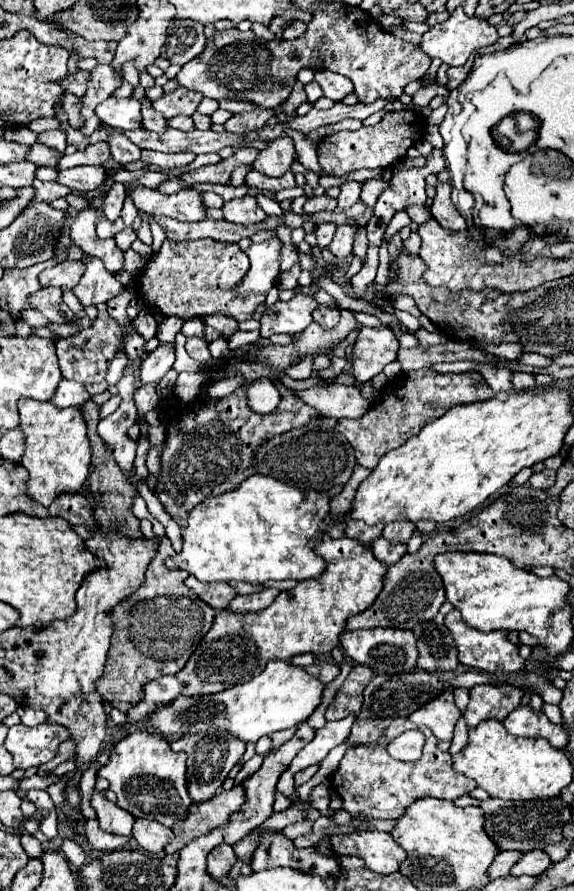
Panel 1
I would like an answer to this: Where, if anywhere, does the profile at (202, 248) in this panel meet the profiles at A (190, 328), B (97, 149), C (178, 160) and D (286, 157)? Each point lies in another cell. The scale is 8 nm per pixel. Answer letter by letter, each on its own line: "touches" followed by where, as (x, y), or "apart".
A: touches (193, 318)
B: apart
C: apart
D: apart

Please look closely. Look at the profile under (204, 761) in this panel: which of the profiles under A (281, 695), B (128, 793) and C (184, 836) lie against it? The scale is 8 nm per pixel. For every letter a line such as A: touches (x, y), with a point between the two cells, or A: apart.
A: touches (214, 728)
B: touches (185, 769)
C: touches (206, 800)

